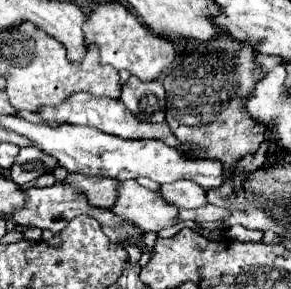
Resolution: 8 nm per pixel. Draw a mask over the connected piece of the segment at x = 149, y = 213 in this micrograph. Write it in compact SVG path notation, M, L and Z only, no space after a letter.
M135 180L121 182L119 200L111 212L147 232L159 232L163 228L175 226L179 214L179 210L167 204L163 196L139 186Z

